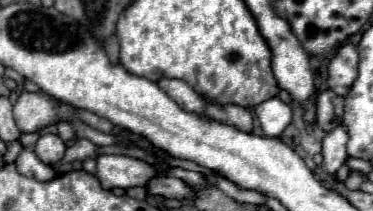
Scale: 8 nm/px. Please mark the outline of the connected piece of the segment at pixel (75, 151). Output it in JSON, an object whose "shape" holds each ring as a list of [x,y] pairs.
{"shape":[[[78,138],[78,140],[66,150],[66,154],[64,154],[64,158],[62,158],[62,164],[74,162],[74,160],[84,162],[86,158],[94,158],[94,156],[96,156],[96,150],[98,150],[96,144],[92,144],[92,142],[86,140],[86,138]]]}

